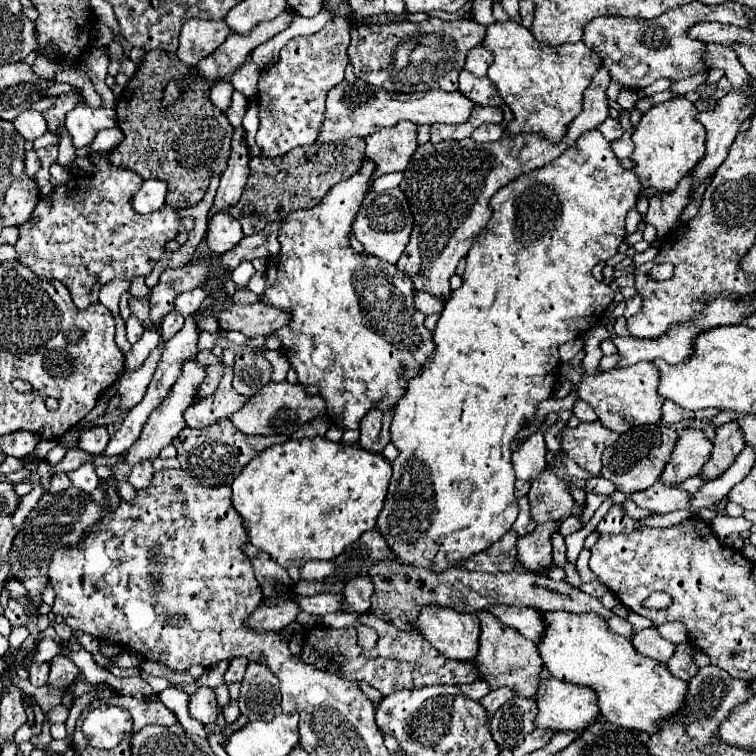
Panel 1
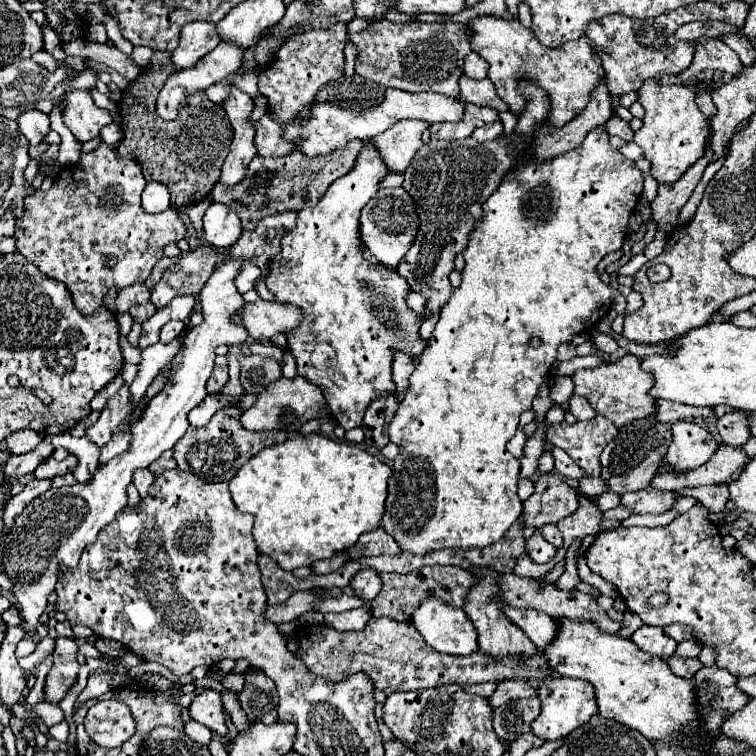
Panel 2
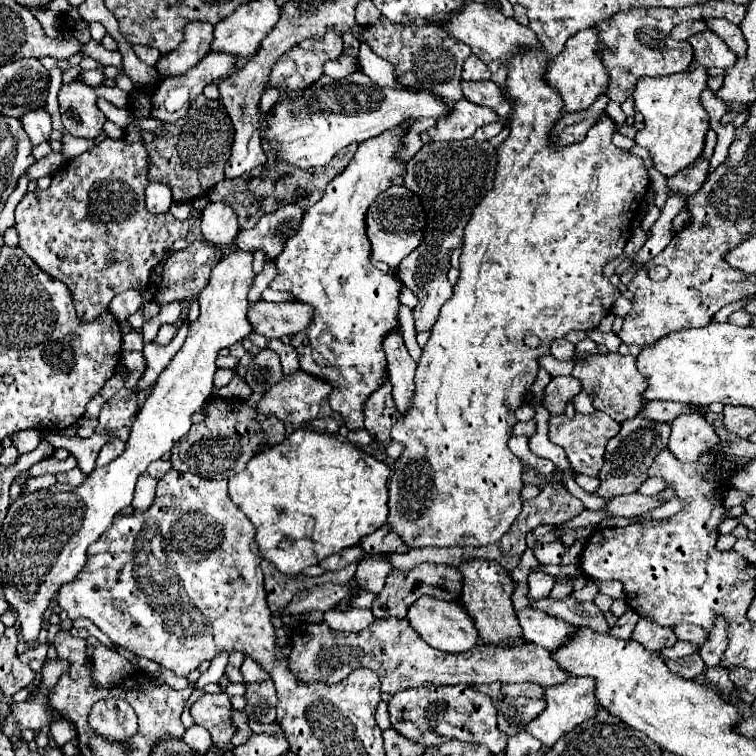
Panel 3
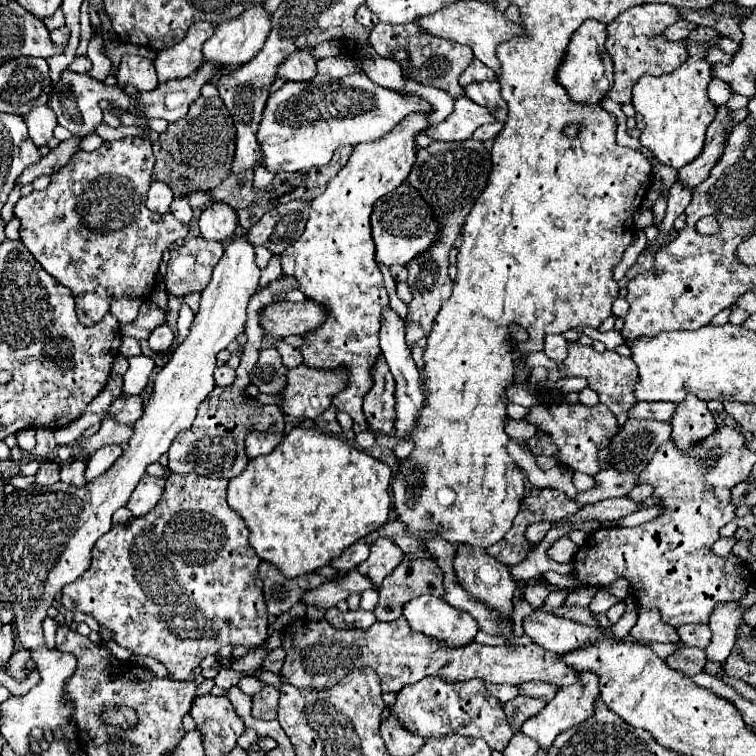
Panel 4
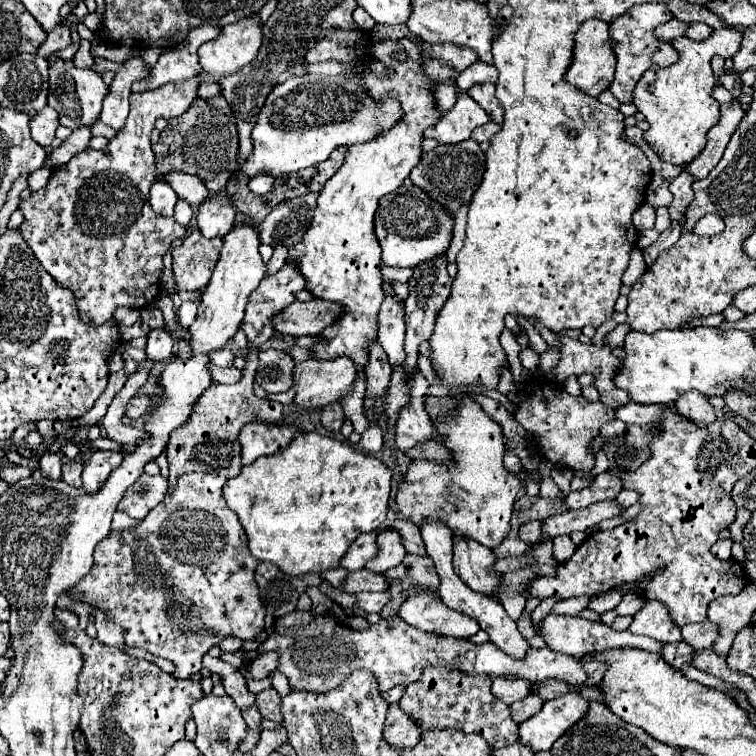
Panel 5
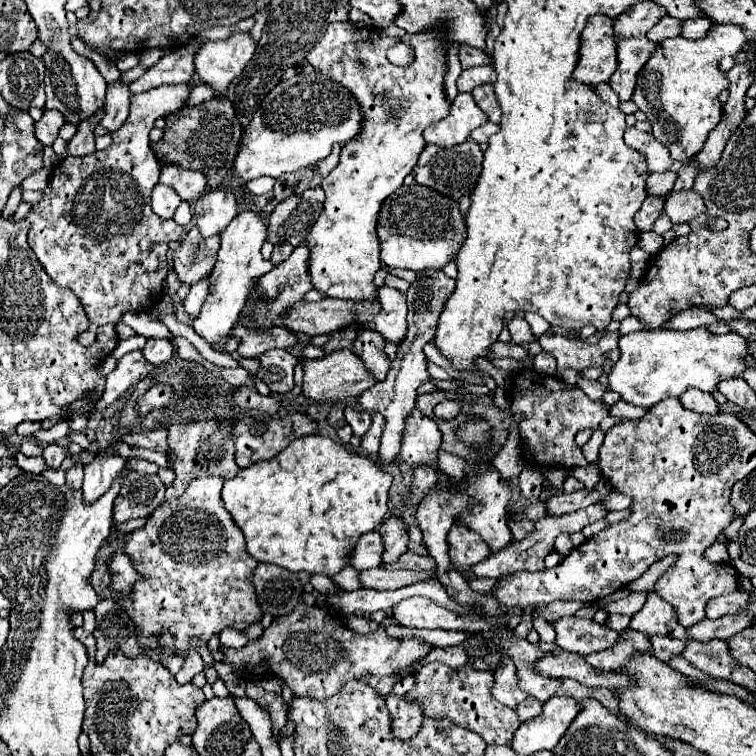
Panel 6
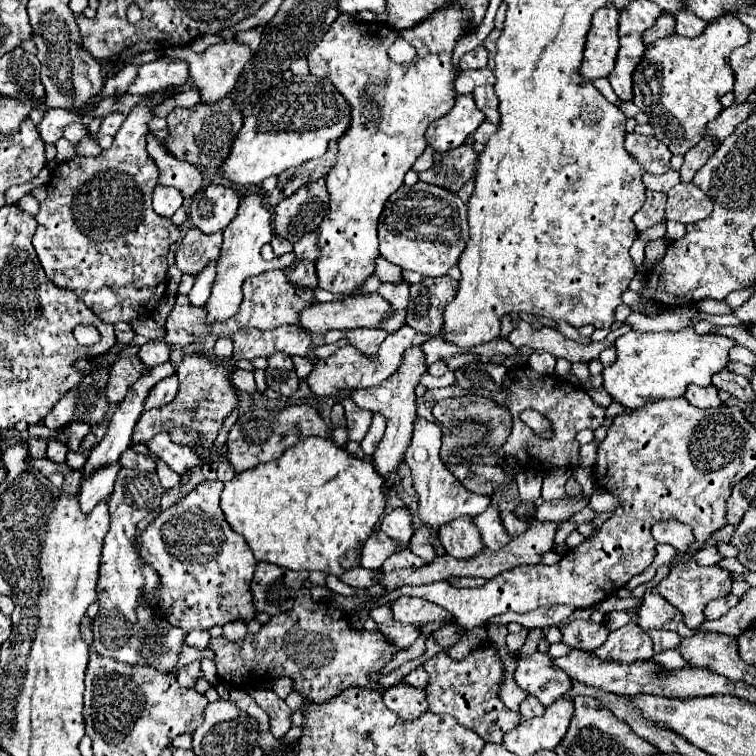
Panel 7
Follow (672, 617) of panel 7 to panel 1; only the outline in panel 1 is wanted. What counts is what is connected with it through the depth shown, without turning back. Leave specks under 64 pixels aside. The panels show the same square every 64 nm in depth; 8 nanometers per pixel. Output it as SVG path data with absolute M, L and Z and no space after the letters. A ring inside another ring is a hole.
M646 628L636 632L636 636L632 636L632 644L640 654L650 656L662 664L666 664L676 650L676 644L664 640L656 628Z

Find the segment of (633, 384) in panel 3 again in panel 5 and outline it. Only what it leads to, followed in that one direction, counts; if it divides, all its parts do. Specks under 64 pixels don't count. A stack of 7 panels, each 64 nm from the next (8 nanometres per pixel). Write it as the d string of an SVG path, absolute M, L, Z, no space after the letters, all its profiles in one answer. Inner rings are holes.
M560 336L560 344L558 344L556 350L560 352L560 362L558 362L558 366L546 375L547 380L552 380L552 382L564 382L564 378L570 376L570 374L576 374L576 376L578 376L578 374L582 374L582 372L590 372L590 374L594 374L594 378L596 378L596 380L594 380L594 386L598 388L600 400L602 400L604 404L616 408L616 406L622 406L624 402L630 400L630 398L628 398L628 392L624 392L624 390L620 390L620 388L616 388L616 386L612 384L612 374L616 374L616 366L620 364L620 360L612 354L612 348L610 348L608 344L604 344L604 346L582 344L580 340L572 340L572 338Z

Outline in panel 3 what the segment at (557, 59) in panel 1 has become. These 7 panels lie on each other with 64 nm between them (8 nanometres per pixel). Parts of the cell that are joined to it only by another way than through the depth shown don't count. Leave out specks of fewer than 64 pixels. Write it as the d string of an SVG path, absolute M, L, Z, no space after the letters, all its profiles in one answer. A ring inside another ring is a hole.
M468 2L464 4L458 12L450 12L448 20L442 22L434 22L436 26L440 26L444 32L448 32L454 40L464 42L466 46L472 48L472 54L476 54L492 72L492 80L504 90L504 82L506 82L506 60L518 52L524 46L538 46L538 38L536 34L528 28L518 24L512 18L506 18L500 10L488 6L488 4L480 4L480 2ZM596 26L584 28L578 34L574 34L564 50L556 56L556 60L550 62L548 72L546 72L546 82L550 86L554 86L562 98L564 98L564 108L566 112L578 112L578 110L586 110L594 104L594 100L606 92L608 88L608 70L602 64L602 56L600 56L600 36Z

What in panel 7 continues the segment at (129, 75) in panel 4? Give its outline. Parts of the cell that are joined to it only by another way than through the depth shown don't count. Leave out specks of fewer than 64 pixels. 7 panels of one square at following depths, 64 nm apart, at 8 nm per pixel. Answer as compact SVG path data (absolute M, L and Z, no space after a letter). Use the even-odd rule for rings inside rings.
M108 114L104 120L102 120L102 126L100 126L100 130L96 132L96 134L92 134L90 138L94 140L94 142L98 142L104 134L110 134L110 136L114 136L118 130L120 130L120 124L124 122L124 114Z

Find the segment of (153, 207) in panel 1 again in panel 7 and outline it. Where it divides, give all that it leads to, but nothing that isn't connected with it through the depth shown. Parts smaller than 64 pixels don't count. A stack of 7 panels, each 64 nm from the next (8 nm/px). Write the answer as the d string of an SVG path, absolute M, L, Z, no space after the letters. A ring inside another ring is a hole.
M158 184L154 188L154 210L164 216L164 218L172 218L172 214L182 206L184 198L180 194L180 190L170 188L170 186L162 186Z

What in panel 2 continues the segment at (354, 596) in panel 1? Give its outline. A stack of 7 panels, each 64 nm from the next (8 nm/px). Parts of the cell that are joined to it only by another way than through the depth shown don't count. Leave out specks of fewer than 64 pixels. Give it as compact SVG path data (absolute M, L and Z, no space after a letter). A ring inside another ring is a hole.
M364 566L360 572L356 572L356 576L352 578L350 586L354 588L356 596L362 596L366 600L374 600L376 594L380 594L382 590L382 584L380 584L380 572L370 568L370 566Z

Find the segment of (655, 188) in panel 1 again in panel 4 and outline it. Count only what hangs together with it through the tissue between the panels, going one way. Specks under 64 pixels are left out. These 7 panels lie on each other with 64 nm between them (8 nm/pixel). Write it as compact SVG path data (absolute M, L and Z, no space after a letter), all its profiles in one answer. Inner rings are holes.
M686 40L686 50L688 60L680 68L662 76L642 76L632 90L632 104L646 122L640 136L642 146L672 168L682 168L700 154L704 148L704 134L716 116L716 104L706 94L712 82L710 64L706 62L708 44Z

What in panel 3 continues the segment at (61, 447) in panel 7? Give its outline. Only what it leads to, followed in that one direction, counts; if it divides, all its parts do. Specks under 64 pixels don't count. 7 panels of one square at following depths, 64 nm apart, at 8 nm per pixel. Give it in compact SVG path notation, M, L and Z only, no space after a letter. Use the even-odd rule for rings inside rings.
M44 474L44 476L38 476L38 478L30 478L26 492L48 488L48 486L54 486L54 484L56 484L56 474Z

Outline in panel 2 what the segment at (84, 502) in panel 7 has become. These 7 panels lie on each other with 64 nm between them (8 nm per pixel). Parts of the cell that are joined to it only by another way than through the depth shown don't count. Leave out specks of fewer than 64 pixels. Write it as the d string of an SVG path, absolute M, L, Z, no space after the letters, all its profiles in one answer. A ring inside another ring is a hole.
M126 426L122 432L114 434L112 440L108 444L102 446L102 452L100 452L100 464L112 460L114 456L122 454L126 448L130 446L130 426Z

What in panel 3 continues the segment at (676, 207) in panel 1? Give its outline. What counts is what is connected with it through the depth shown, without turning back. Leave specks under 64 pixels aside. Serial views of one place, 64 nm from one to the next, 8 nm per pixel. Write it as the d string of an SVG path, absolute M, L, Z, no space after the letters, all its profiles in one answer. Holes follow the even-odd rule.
M710 128L706 132L706 146L704 146L700 158L696 162L692 162L688 168L680 170L676 176L668 178L670 192L682 192L684 196L690 196L696 190L700 190L700 186L704 184L704 180L708 176L708 168L710 168L710 160L712 160L712 154L714 154L714 146L716 146L716 132Z

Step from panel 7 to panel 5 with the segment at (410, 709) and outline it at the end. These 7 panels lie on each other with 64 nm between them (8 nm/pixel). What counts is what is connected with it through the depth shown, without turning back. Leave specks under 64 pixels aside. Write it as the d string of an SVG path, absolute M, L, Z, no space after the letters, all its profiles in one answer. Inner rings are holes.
M392 702L388 706L388 716L386 716L386 728L384 728L384 738L396 746L396 748L406 748L414 746L422 734L422 728L418 726L416 720L406 714L398 702Z

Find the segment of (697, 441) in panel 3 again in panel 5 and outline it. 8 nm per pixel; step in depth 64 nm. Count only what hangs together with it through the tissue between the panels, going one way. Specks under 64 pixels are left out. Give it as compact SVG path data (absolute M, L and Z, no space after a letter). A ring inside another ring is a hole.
M696 390L682 394L676 400L676 410L680 410L680 414L684 414L686 418L692 418L700 424L712 424L716 420L716 414L714 414L714 408L712 408L708 396L698 394Z

